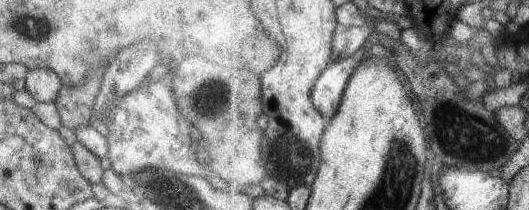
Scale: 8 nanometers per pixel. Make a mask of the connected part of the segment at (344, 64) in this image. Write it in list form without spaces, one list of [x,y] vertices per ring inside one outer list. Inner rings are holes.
[[[346,57],[330,65],[317,80],[311,97],[327,119],[332,120],[338,112],[350,79],[360,66],[360,57]]]

